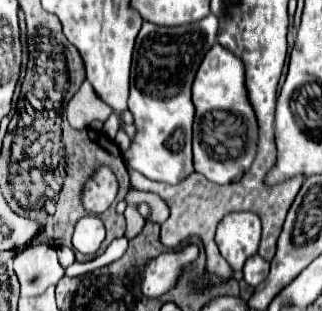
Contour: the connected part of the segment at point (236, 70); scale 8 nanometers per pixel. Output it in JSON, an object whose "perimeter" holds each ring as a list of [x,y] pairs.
{"perimeter":[[[218,43],[204,55],[196,71],[192,103],[196,109],[192,125],[194,169],[220,185],[238,181],[254,161],[258,125],[244,89],[244,65]]]}

